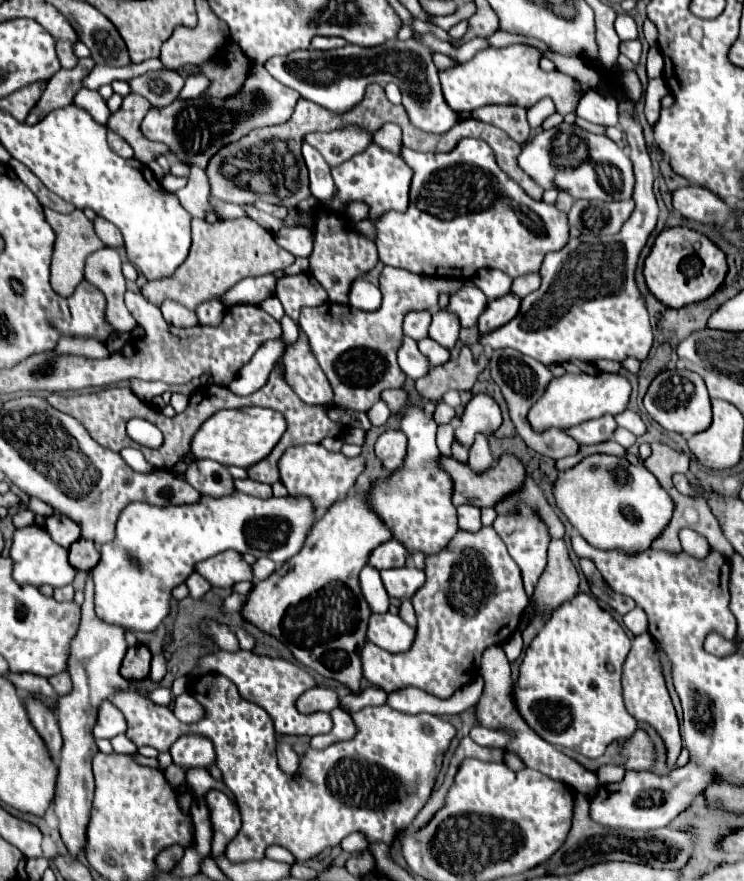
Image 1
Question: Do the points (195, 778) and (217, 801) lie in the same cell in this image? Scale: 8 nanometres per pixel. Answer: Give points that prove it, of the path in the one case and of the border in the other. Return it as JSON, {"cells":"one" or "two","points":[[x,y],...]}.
{"cells":"two","points":[[203,796],[208,790],[221,790],[236,804]]}

